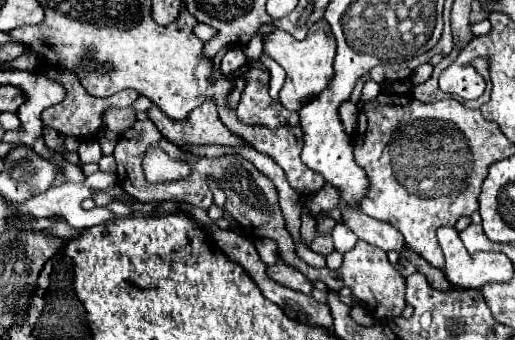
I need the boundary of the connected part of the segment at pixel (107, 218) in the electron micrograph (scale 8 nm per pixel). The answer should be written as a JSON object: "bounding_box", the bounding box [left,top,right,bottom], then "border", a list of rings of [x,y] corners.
{"bounding_box":[20,171,117,229],"border":[[[97,171],[92,175],[89,175],[80,181],[80,183],[64,183],[60,187],[50,187],[50,191],[42,193],[42,195],[36,195],[34,199],[30,199],[30,203],[26,203],[26,207],[20,207],[20,213],[34,213],[34,217],[54,217],[54,215],[62,215],[72,227],[76,229],[88,229],[88,227],[94,227],[94,225],[100,225],[100,223],[110,223],[114,221],[114,213],[110,209],[90,209],[90,211],[84,211],[80,207],[80,203],[90,195],[90,189],[106,190],[106,187],[117,183],[117,175],[114,173],[106,173]]]}

